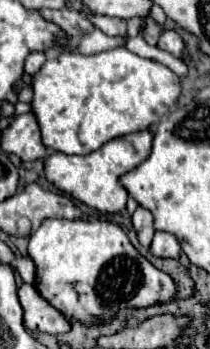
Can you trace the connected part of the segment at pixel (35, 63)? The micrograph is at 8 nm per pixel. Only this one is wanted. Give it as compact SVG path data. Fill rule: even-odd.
M43 51L31 53L31 55L25 59L25 73L35 75L35 73L41 69L43 63L45 63L45 53L43 53Z

